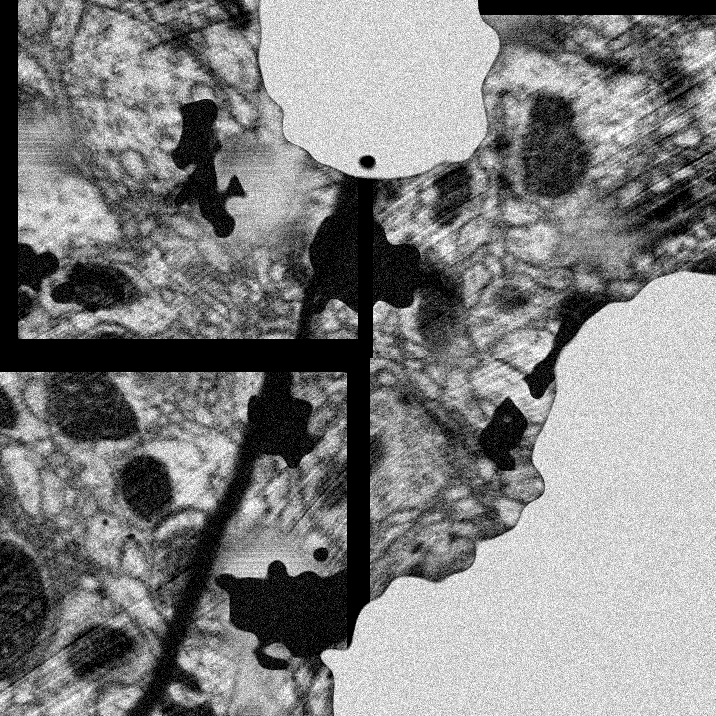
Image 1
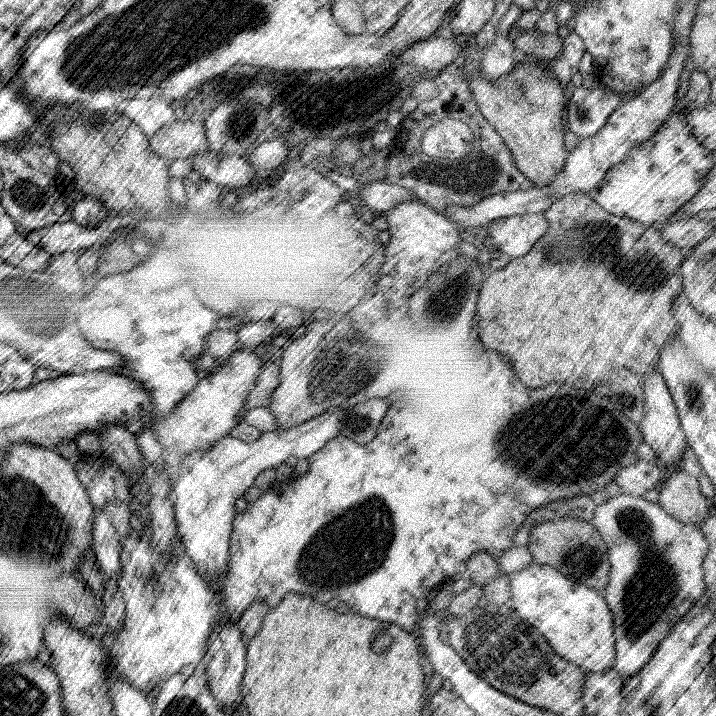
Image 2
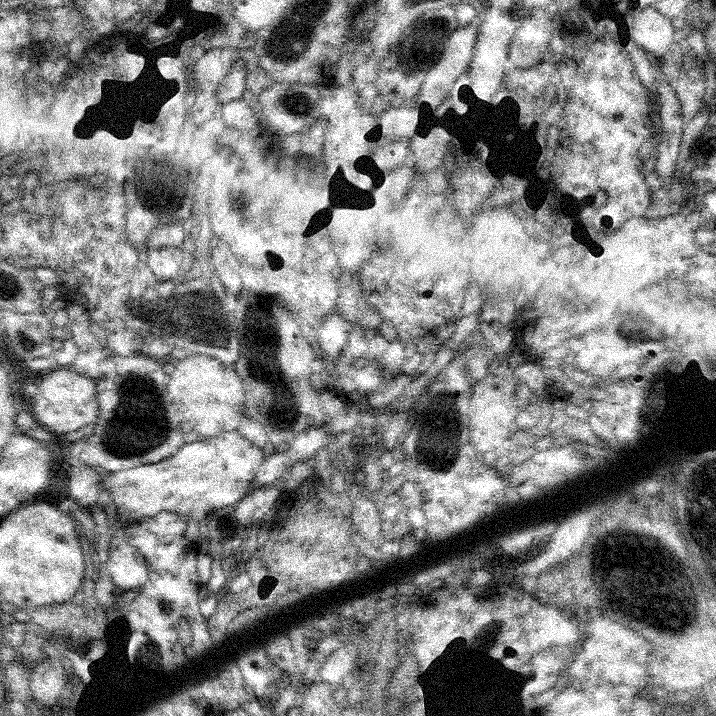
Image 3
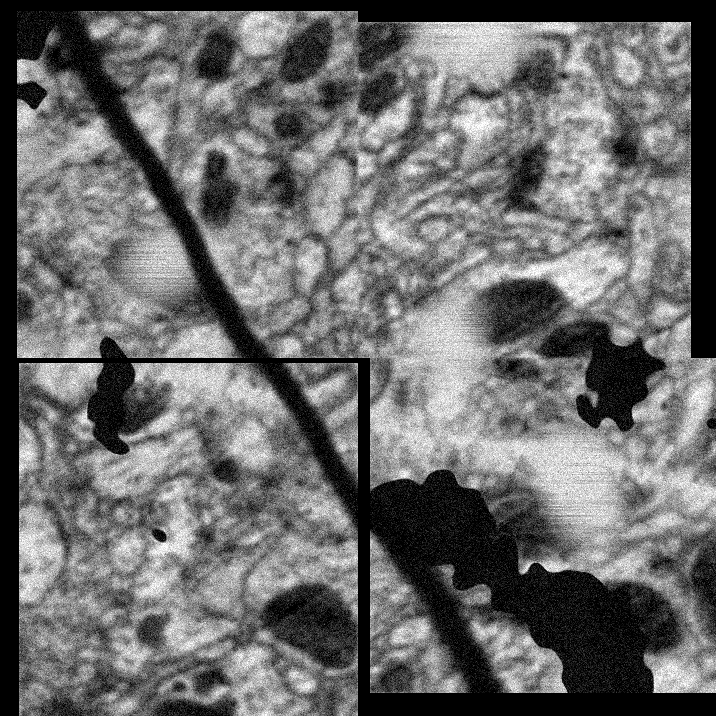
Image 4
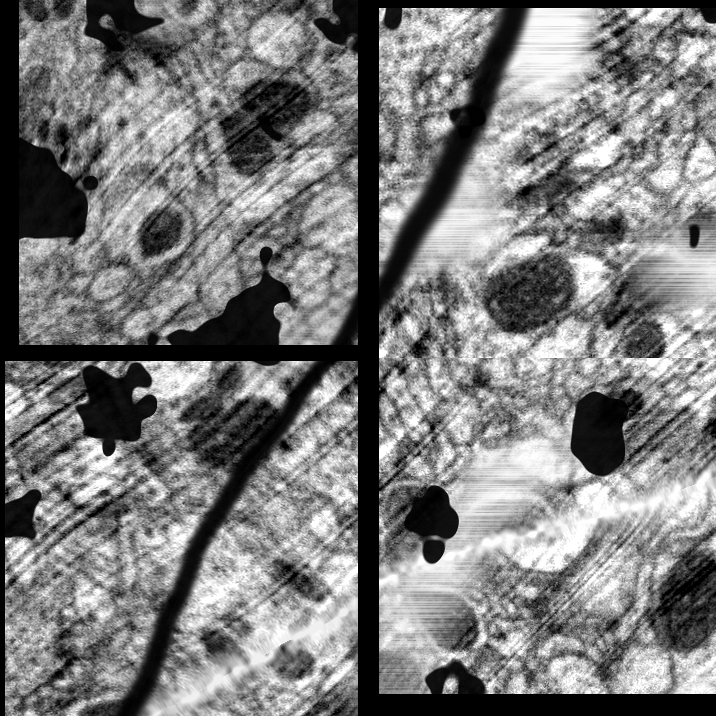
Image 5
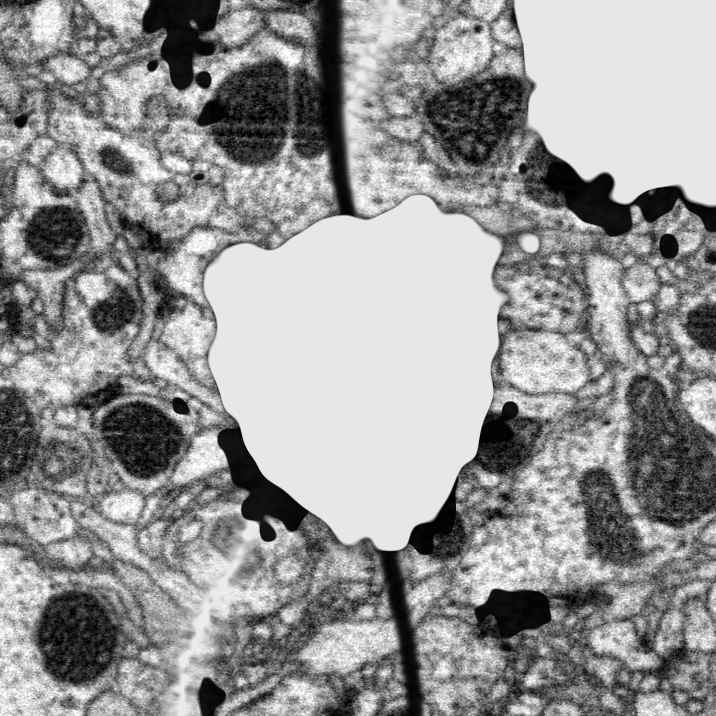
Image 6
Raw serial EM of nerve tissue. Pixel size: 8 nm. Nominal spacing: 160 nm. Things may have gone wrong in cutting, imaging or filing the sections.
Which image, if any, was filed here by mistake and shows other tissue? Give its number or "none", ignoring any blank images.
2

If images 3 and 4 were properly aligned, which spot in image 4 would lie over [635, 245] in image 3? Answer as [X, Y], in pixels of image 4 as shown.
[608, 257]

